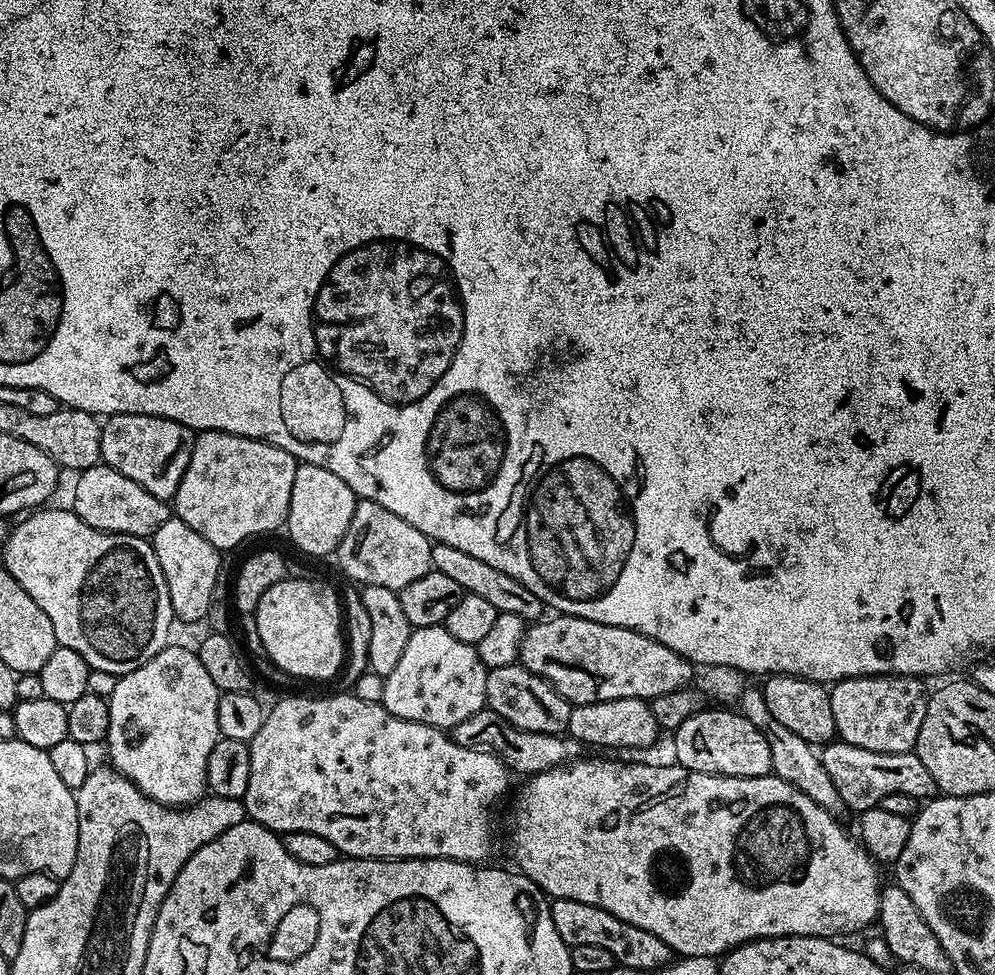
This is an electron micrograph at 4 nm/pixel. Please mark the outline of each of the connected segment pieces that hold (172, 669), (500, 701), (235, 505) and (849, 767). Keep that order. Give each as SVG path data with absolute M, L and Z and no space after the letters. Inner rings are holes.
M163 648L138 670L117 679L114 690L107 696L109 706L109 732L106 739L111 767L124 775L142 794L154 802L179 808L195 804L205 795L208 787L206 762L210 750L219 742L218 702L220 688L214 686L206 666L202 666L199 655L188 648Z
M519 662L489 671L486 678L486 698L487 707L494 714L527 732L563 733L573 710L573 705L562 698L562 694L558 694L541 676L526 670Z
M201 431L192 448L190 466L174 497L175 515L186 522L190 530L198 530L198 534L202 534L206 542L221 550L236 548L251 536L260 536L263 532L274 531L275 528L283 529L288 518L290 490L294 490L297 463L296 457L273 444L235 436L229 432Z
M828 742L820 752L820 761L822 766L826 766L826 774L830 774L830 782L834 782L838 794L842 794L845 809L853 808L856 814L879 806L886 794L910 794L910 798L924 802L938 792L934 778L930 778L930 770L922 766L922 758L918 758L915 751L890 754L862 750L862 746L843 742Z

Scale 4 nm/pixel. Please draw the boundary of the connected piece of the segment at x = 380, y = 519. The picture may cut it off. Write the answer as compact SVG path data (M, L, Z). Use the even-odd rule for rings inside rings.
M357 499L354 518L350 518L350 526L342 538L342 542L336 548L335 559L340 559L340 568L352 580L357 580L357 585L367 586L386 586L393 590L399 590L410 586L414 578L422 578L422 574L433 571L432 567L432 545L433 541L429 540L422 530L410 526L398 514L390 514L386 506L378 506L378 502Z

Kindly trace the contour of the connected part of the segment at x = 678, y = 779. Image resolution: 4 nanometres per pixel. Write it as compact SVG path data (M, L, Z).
M581 758L573 760L564 765L563 768L551 768L545 772L535 773L531 777L532 780L524 788L524 793L520 796L520 802L516 810L516 833L512 836L512 852L516 855L515 867L519 869L523 875L532 879L538 887L543 890L549 897L561 900L562 898L570 898L574 902L586 902L590 906L598 906L602 910L606 910L610 914L614 914L618 918L622 918L622 922L630 922L634 926L638 926L642 930L646 930L650 934L654 934L658 938L662 938L662 942L666 942L666 946L670 946L673 953L679 954L681 957L686 956L710 956L713 958L723 957L724 953L730 948L737 948L739 944L749 944L751 940L761 940L762 938L770 938L771 936L823 936L825 938L844 938L847 932L860 932L868 923L875 921L880 915L880 890L882 887L882 879L876 873L878 869L877 861L869 856L867 850L862 847L859 839L855 835L852 836L839 824L837 817L831 812L827 812L822 806L818 806L818 802L810 802L810 798L806 798L806 794L802 794L802 790L798 790L794 786L790 786L790 782L786 782L782 778L773 776L711 776L705 772L691 772L688 768L681 768L675 762L669 764L623 764L620 760L587 760Z

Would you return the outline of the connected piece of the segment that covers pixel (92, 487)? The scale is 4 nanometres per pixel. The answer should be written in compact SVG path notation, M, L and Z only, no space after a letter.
M103 462L95 464L92 468L83 469L77 476L80 477L76 480L76 493L72 496L71 507L82 518L82 522L86 522L98 530L151 538L158 530L158 526L162 526L162 522L170 519L170 508L165 501L154 498L154 494L150 494L150 490L138 486L138 482L130 482L130 478L126 478L126 474L118 474L118 470L108 467Z

